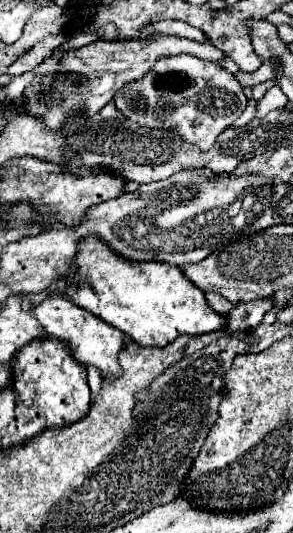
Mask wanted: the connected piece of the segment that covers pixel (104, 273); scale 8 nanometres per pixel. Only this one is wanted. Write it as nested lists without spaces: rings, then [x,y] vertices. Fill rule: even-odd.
[[[96,236],[80,242],[76,264],[76,286],[66,290],[68,298],[122,330],[140,346],[164,348],[180,334],[208,334],[226,326],[226,318],[208,306],[206,296],[176,266],[158,262],[132,264],[108,250]]]

